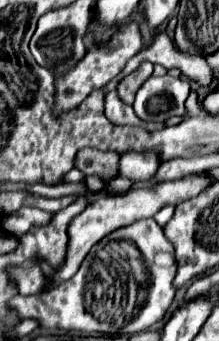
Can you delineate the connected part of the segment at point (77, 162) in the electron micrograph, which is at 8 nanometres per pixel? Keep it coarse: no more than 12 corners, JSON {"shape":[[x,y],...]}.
{"shape":[[82,149],[74,167],[104,185],[120,175],[118,155]]}

